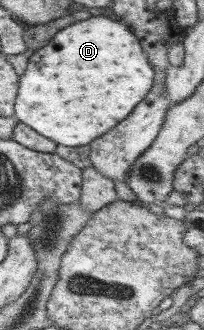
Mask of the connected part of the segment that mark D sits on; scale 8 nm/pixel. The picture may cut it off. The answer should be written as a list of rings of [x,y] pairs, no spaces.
[[[91,16],[59,30],[45,46],[28,57],[28,65],[20,76],[20,92],[16,100],[16,114],[21,123],[31,126],[37,134],[53,140],[56,145],[75,147],[88,145],[99,134],[111,130],[145,98],[153,84],[153,70],[137,38],[121,21],[105,16]]]

